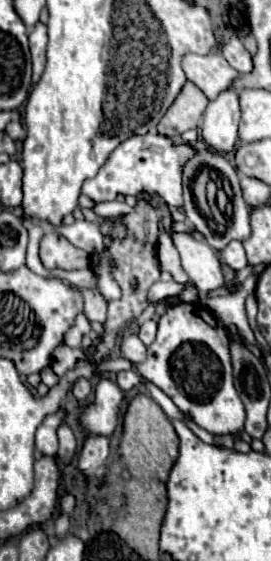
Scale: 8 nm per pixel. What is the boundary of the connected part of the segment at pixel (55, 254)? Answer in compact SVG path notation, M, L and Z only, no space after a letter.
M45 233L41 239L41 263L47 269L91 269L91 255L73 247L63 235L59 233Z

